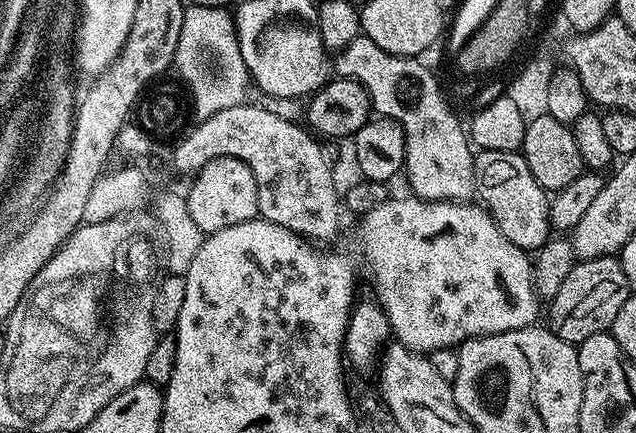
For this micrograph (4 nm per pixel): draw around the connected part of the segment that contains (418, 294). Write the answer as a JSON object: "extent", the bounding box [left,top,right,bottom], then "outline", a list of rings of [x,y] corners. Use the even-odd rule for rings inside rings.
{"extent":[358,196,540,356],"outline":[[[391,196],[384,204],[378,204],[368,213],[361,215],[358,226],[358,238],[362,241],[362,250],[366,253],[366,262],[370,265],[370,278],[374,281],[374,290],[379,306],[388,316],[391,335],[400,344],[414,350],[417,354],[427,356],[433,355],[435,350],[449,350],[457,348],[470,338],[479,338],[485,334],[499,334],[509,330],[519,330],[525,326],[535,325],[539,321],[538,305],[540,299],[534,290],[534,272],[532,269],[532,258],[527,251],[520,249],[500,228],[494,223],[494,217],[490,215],[489,209],[475,204],[473,201],[465,202],[426,202],[423,198],[405,196],[397,198]]]}

